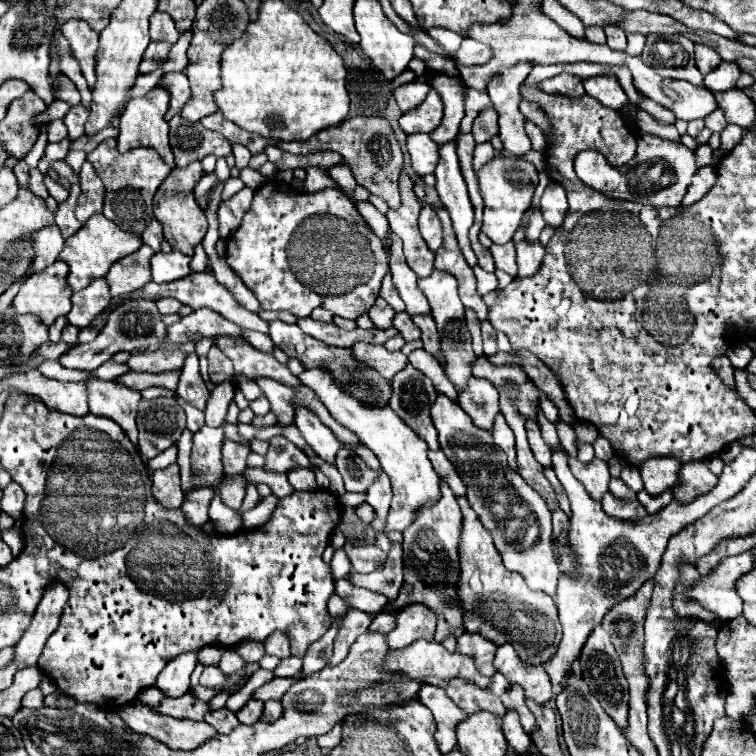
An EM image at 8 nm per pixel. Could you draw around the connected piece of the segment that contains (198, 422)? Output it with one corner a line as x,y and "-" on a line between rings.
176,395
176,401
182,405
182,409
186,411
186,417
188,417
188,429
190,431
200,431
200,427
204,425
204,413
198,411
196,407
192,407
190,403
182,401
178,395

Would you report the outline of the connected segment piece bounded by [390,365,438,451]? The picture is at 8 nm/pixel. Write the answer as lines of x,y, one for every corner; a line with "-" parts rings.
412,365
396,373
392,379
392,411
396,411
396,415
434,451
438,449
438,439
436,427
430,419
430,407
436,401
436,395
432,381

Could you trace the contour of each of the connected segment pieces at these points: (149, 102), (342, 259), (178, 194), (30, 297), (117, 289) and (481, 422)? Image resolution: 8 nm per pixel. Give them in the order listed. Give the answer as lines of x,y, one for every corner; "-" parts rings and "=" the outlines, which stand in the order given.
158,85
156,89
152,89
148,95
140,99
132,99
120,117
118,151
126,153
128,149
134,149
134,147
154,147
164,157
164,161
174,167
174,155
168,145
168,121
164,119
168,111
168,103
170,103
170,95
164,85
=
282,179
266,181
254,195
242,225
226,239
226,263
254,291
262,309
286,309
296,317
310,317
316,307
328,309
344,319
358,319
374,305
382,277
388,273
388,253
356,205
340,189
304,193
=
198,161
190,163
184,169
176,167
164,179
164,183
158,187
158,191
154,195
154,203
152,203
154,217
164,225
164,237
168,239
172,249
182,251
188,257
194,255
194,247
198,243
202,243
202,239
206,235
206,229
208,229
206,215
204,215
204,211
200,209
200,205
198,205
198,201
194,197
194,185
200,181
202,175
204,175
204,171
202,171
202,165
=
56,261
44,271
32,273
14,297
16,313
34,313
46,325
52,325
60,315
68,315
72,289
66,283
68,265
=
142,245
136,253
120,259
120,263
114,263
106,281
110,285
110,293
114,297
128,295
146,283
152,281
150,275
150,257
154,251
148,245
=
472,377
468,381
468,387
464,387
464,391
458,391
460,407
472,417
474,425
478,425
480,429
488,429
488,431
492,431
494,417
500,411
498,399
500,395
496,387
488,383
488,379

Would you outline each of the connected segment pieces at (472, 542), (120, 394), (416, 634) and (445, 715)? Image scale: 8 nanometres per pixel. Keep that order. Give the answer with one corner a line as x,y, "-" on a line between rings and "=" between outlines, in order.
464,497
458,499
462,515
464,515
464,529
462,529
462,537
460,537
460,563
462,563
462,571
460,571
460,599
464,605
464,627
470,633
480,633
486,639
490,639
496,645
504,645
510,643
514,645
518,657
528,663
528,665
540,665
546,663
552,655
556,655
556,647
560,645
562,639
562,627
556,615
556,603
550,595
544,595
542,591
532,591
526,587
524,579
518,573
508,571
502,565
500,553
494,547
492,535
482,527
478,515
470,509
468,501
=
90,377
86,381
86,389
88,389
90,413
116,421
130,437
130,441
136,445
138,443
136,407
138,401
142,399
140,391
130,389
116,381
102,381
96,377
=
408,605
396,613
396,627
386,635
386,643
390,649
408,647
416,639
434,639
436,615
424,605
=
432,685
420,687
420,703
432,711
438,723
438,731
436,731
438,749
442,755
448,755
448,751
454,751
456,747
456,727
468,715
460,707
456,707
452,699
448,699
444,689

